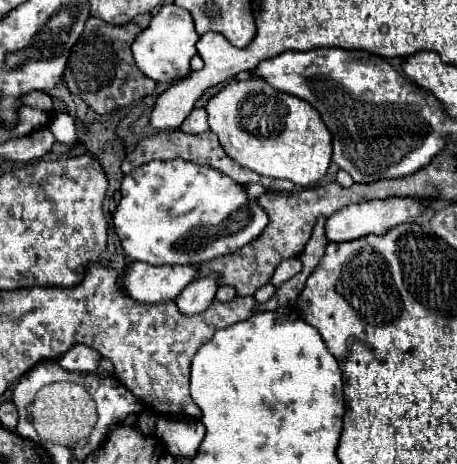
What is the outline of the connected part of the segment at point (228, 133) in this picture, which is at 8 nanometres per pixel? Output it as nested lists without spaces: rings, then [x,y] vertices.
[[[262,80],[230,82],[206,104],[210,130],[240,166],[270,178],[286,178],[296,186],[316,184],[332,162],[332,138],[320,114],[304,100],[268,88]]]

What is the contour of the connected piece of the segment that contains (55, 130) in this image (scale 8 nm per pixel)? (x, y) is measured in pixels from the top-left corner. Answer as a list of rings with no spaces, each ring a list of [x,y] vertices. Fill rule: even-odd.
[[[56,114],[56,118],[50,124],[50,130],[52,130],[52,134],[54,134],[54,138],[56,138],[58,144],[74,146],[78,142],[74,118],[68,116],[68,114]]]

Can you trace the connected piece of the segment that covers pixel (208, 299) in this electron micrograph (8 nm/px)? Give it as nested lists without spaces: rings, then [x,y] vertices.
[[[204,276],[204,278],[200,278],[200,280],[190,282],[190,284],[180,292],[180,296],[176,298],[176,304],[178,304],[180,312],[184,312],[184,314],[204,312],[204,310],[212,304],[218,286],[220,286],[220,284],[218,284],[216,276]]]

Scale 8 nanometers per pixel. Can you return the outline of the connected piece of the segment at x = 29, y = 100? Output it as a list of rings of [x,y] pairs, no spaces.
[[[30,92],[30,94],[26,94],[24,96],[24,104],[40,108],[40,110],[46,110],[46,112],[54,110],[54,100],[46,92]]]

